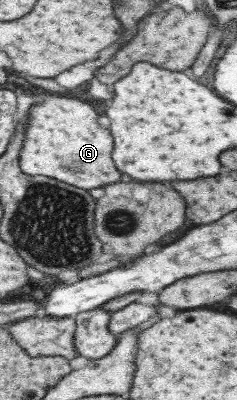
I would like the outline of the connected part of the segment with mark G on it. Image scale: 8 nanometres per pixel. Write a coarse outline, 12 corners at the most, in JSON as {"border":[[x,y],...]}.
{"border":[[34,96],[23,174],[86,191],[119,180],[88,103]]}

